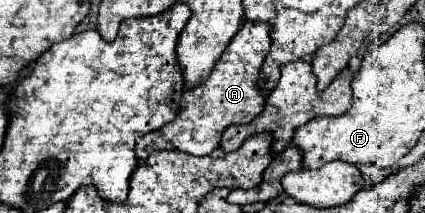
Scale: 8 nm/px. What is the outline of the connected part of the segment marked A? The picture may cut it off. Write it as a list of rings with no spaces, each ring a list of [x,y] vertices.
[[[244,23],[234,35],[208,81],[194,89],[184,89],[178,117],[154,133],[146,133],[136,143],[136,157],[144,161],[152,151],[182,151],[190,155],[210,155],[218,145],[222,131],[236,123],[250,123],[264,109],[264,95],[258,87],[258,73],[264,55],[270,49],[270,25]]]

